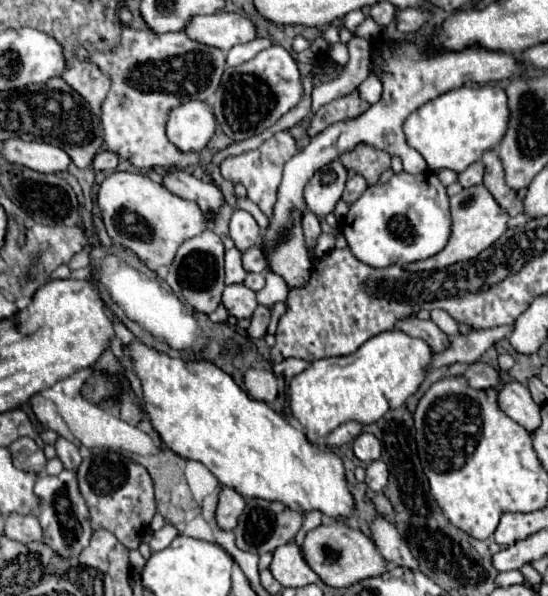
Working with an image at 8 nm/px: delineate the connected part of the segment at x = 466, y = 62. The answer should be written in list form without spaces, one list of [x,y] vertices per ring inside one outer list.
[[[402,40],[402,44],[396,46],[392,52],[378,56],[374,64],[384,72],[382,98],[376,104],[372,104],[366,112],[362,112],[360,116],[336,122],[328,126],[324,132],[316,134],[310,140],[310,144],[302,148],[294,158],[290,158],[284,166],[284,178],[278,188],[278,202],[274,206],[274,218],[270,220],[270,226],[264,232],[262,250],[268,258],[270,270],[280,274],[290,288],[306,286],[312,274],[312,262],[308,258],[302,224],[300,224],[302,212],[306,208],[302,190],[322,166],[336,160],[340,154],[350,152],[360,144],[366,144],[376,150],[384,150],[390,156],[400,156],[404,164],[404,172],[410,172],[410,174],[426,172],[424,158],[406,144],[404,130],[402,130],[406,116],[414,112],[416,108],[420,108],[422,104],[450,90],[470,86],[470,84],[490,84],[490,82],[506,80],[506,78],[512,78],[520,68],[520,62],[516,60],[516,56],[510,56],[510,54],[490,52],[484,48],[468,48],[464,52],[434,52],[410,40]]]

